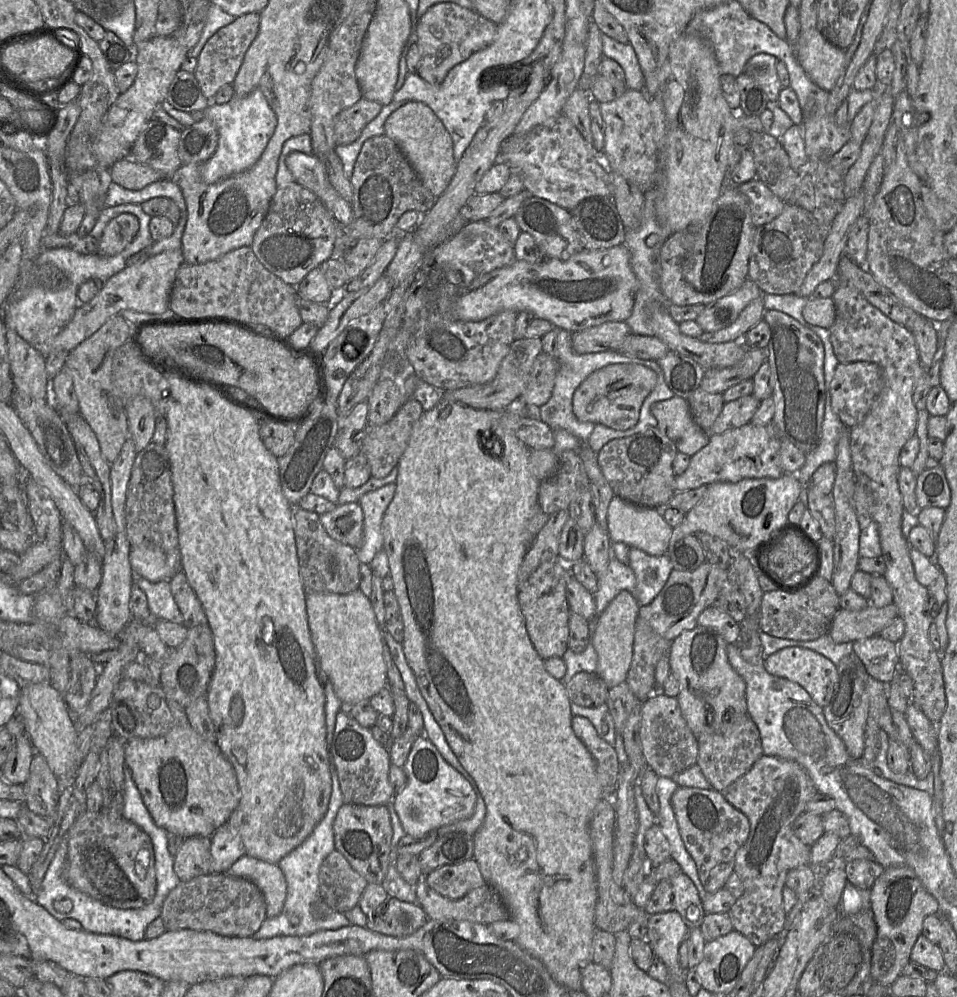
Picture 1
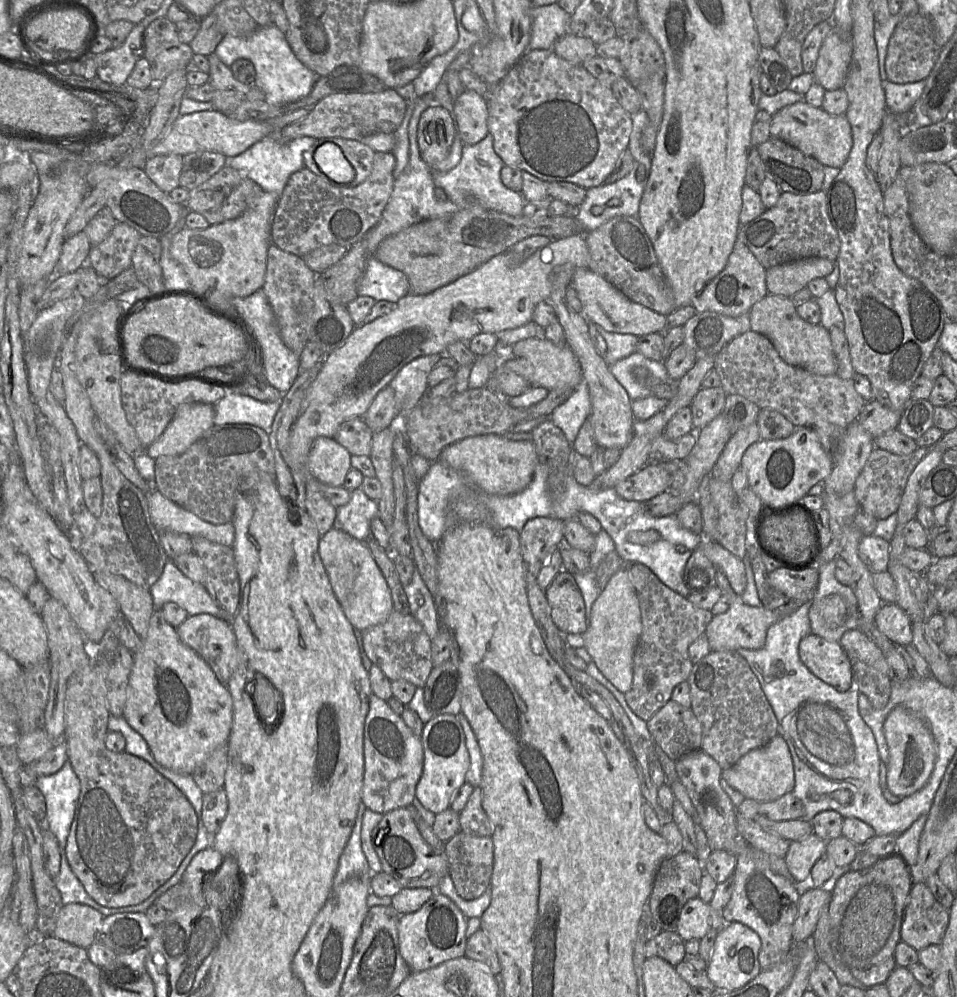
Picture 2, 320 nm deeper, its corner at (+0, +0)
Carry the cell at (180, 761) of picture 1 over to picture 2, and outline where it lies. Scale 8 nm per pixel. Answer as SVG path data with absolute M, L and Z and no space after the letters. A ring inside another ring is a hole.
M161 609L154 610L147 635L133 658L123 716L145 739L157 763L192 775L216 748L228 743L233 727L233 701L228 688L217 679L207 662L180 640L176 628L166 621Z

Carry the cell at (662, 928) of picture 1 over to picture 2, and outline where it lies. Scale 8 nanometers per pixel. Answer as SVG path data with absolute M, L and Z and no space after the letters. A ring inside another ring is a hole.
M699 897L690 899L682 908L676 932L687 942L700 940L710 929L721 929L726 923L722 911L715 911Z

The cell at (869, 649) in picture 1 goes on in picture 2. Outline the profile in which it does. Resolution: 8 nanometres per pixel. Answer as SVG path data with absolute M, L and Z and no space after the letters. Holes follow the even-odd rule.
M883 603L875 616L875 625L895 646L912 643L912 620L896 603Z

